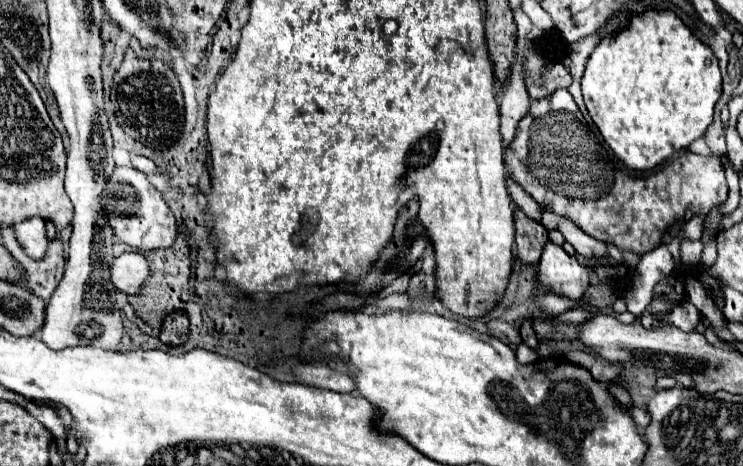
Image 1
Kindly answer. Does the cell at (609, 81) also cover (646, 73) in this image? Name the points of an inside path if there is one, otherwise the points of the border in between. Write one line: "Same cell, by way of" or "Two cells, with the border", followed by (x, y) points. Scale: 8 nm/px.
Same cell, by way of (617, 69), (627, 64), (643, 61)

